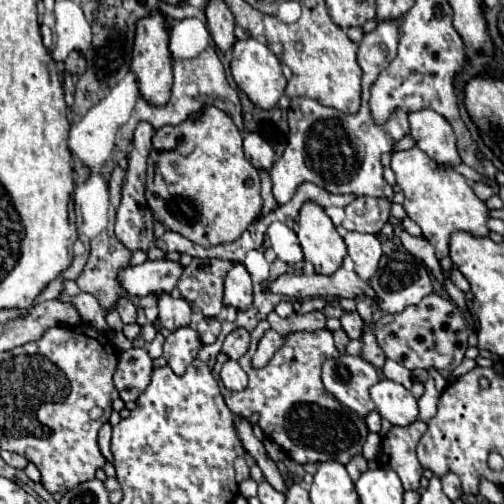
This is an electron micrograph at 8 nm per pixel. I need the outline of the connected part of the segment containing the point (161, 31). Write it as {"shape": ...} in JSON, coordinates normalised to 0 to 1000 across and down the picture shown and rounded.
{"shape":[[[304,28],[272,44],[260,139],[272,151],[276,187],[296,206],[327,210],[327,202],[335,202],[335,179],[343,171],[343,115],[335,107],[335,63],[327,56],[327,36],[319,28]]]}

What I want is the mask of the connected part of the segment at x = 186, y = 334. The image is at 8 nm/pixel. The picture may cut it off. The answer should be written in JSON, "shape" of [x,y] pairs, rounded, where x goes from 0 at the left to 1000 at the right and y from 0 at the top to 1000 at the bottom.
{"shape":[[[355,651],[331,663],[323,683],[323,710],[351,746],[363,746],[371,726],[391,710],[395,667],[383,651]]]}

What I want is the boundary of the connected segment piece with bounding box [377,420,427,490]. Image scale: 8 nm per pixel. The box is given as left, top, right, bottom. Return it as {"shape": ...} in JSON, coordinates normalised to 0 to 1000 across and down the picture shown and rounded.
{"shape":[[[827,833],[808,849],[780,845],[776,857],[760,869],[760,893],[748,917],[756,929],[788,937],[804,972],[831,968],[839,929],[827,913],[823,889],[843,853],[847,853],[847,841],[839,833]]]}

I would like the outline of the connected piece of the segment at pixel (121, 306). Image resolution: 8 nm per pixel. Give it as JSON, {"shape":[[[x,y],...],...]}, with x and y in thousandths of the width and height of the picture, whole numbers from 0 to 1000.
{"shape":[[[240,591],[236,595],[232,619],[236,619],[244,643],[268,643],[268,635],[272,635],[272,611],[252,591]]]}

